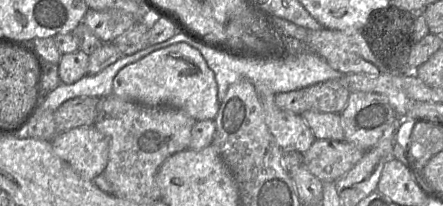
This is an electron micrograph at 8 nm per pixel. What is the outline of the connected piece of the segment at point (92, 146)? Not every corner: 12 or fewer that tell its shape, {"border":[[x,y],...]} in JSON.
{"border":[[94,125],[59,132],[55,153],[92,181],[109,138]]}

